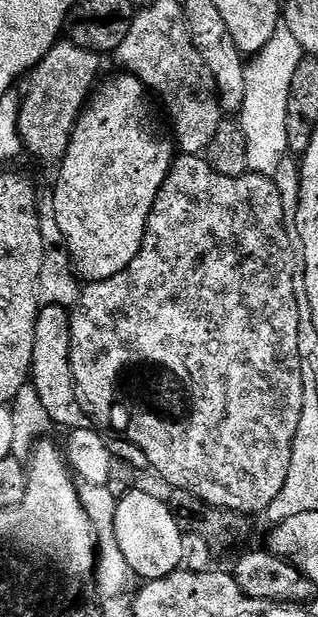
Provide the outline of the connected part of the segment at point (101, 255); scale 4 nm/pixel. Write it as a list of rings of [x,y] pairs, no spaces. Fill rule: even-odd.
[[[117,72],[114,78],[103,82],[100,83],[101,91],[99,86],[81,111],[71,136],[71,144],[59,163],[61,171],[57,174],[57,187],[51,191],[65,248],[73,260],[76,273],[89,282],[107,280],[126,270],[131,260],[135,260],[145,239],[149,213],[175,157],[174,143],[167,134],[165,139],[165,134],[149,107],[151,94],[145,85],[128,72]]]

